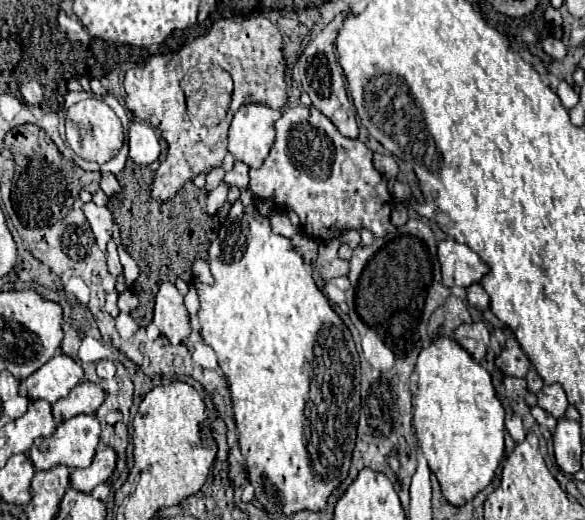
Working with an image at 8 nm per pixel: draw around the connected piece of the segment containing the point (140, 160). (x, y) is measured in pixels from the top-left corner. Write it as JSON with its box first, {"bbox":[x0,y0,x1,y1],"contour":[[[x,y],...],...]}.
{"bbox":[129,118,161,164],"contour":[[[135,118],[129,126],[129,158],[137,164],[151,164],[159,158],[161,146],[151,124]]]}

